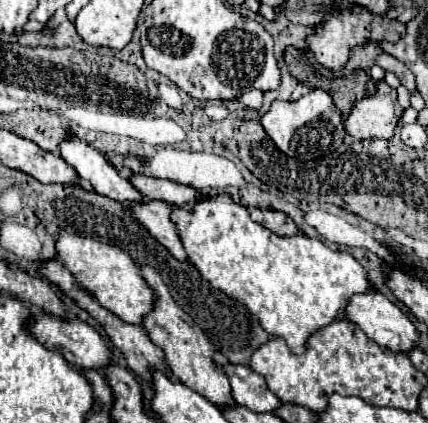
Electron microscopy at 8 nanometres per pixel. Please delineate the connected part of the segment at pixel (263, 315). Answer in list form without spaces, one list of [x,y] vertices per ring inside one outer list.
[[[217,194],[217,196],[201,198],[193,204],[191,212],[171,204],[171,218],[173,218],[173,224],[177,226],[187,258],[199,270],[199,274],[213,288],[241,302],[261,322],[261,326],[269,334],[283,338],[289,350],[293,350],[293,354],[303,354],[307,338],[315,330],[339,318],[339,312],[345,308],[349,296],[367,292],[371,288],[367,280],[367,272],[351,254],[331,250],[321,240],[309,238],[305,234],[277,236],[269,232],[269,228],[253,222],[249,218],[247,208],[237,204],[231,198],[231,194]]]

